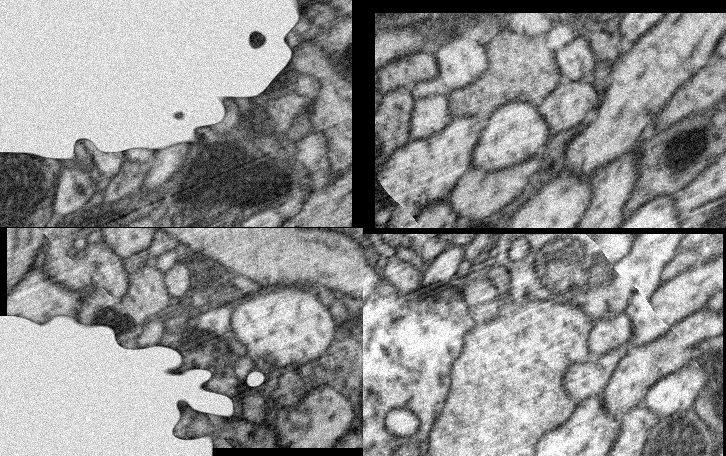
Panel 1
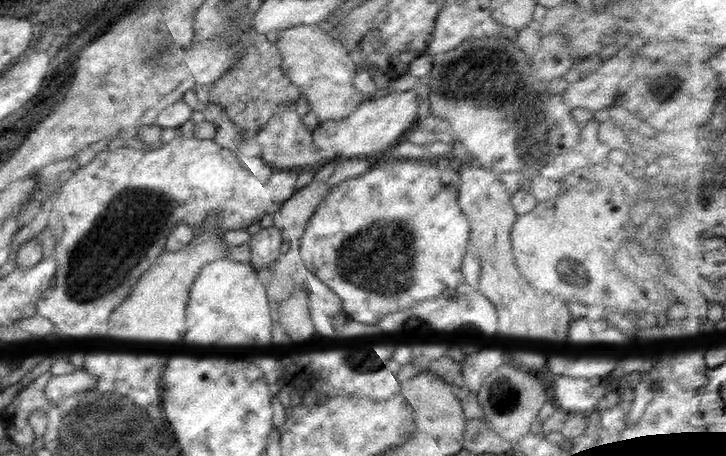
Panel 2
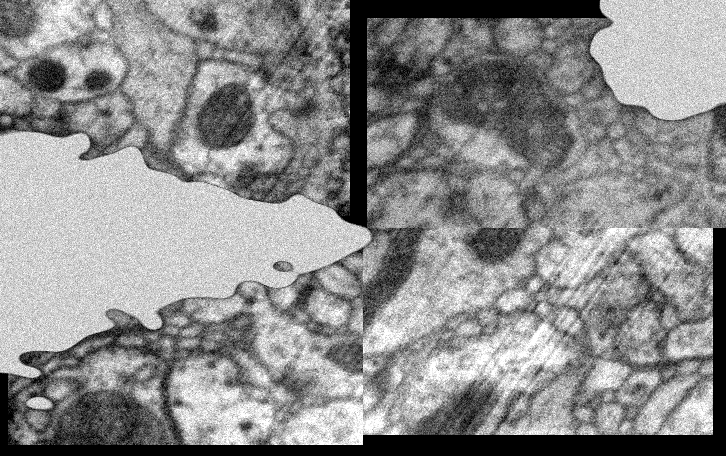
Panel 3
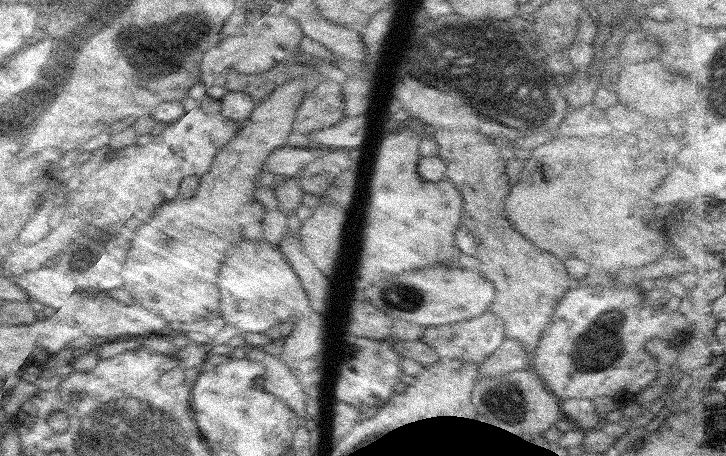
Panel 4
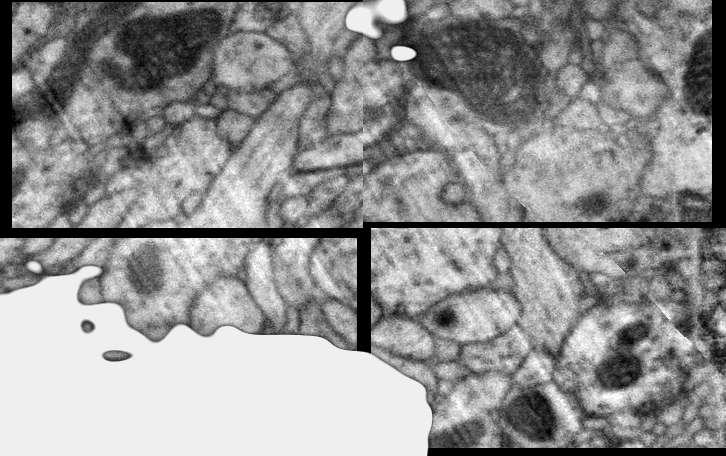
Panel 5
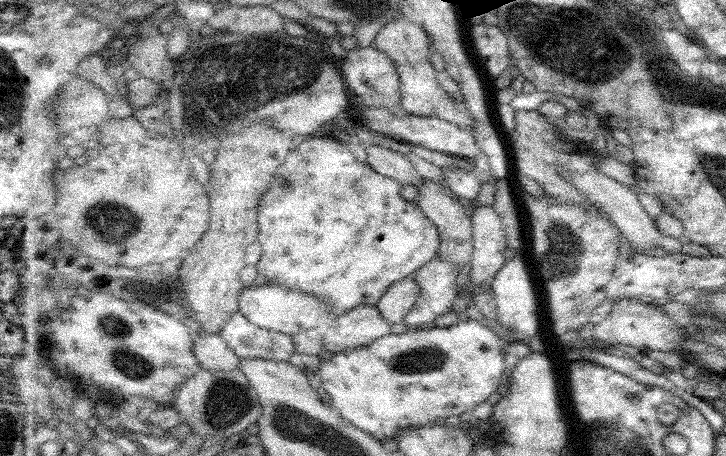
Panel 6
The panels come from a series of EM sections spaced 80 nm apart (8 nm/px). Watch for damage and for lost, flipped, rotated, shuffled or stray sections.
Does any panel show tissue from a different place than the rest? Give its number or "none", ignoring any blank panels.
1

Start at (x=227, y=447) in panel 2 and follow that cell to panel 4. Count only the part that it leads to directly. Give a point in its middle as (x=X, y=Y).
(x=247, y=430)

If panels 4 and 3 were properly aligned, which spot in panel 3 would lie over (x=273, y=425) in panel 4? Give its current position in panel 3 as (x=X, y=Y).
(x=248, y=419)

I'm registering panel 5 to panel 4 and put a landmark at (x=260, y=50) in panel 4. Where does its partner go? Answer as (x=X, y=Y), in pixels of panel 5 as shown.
(x=254, y=70)

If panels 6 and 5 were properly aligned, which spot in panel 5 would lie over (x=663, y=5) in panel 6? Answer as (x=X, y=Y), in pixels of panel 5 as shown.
(x=66, y=12)

